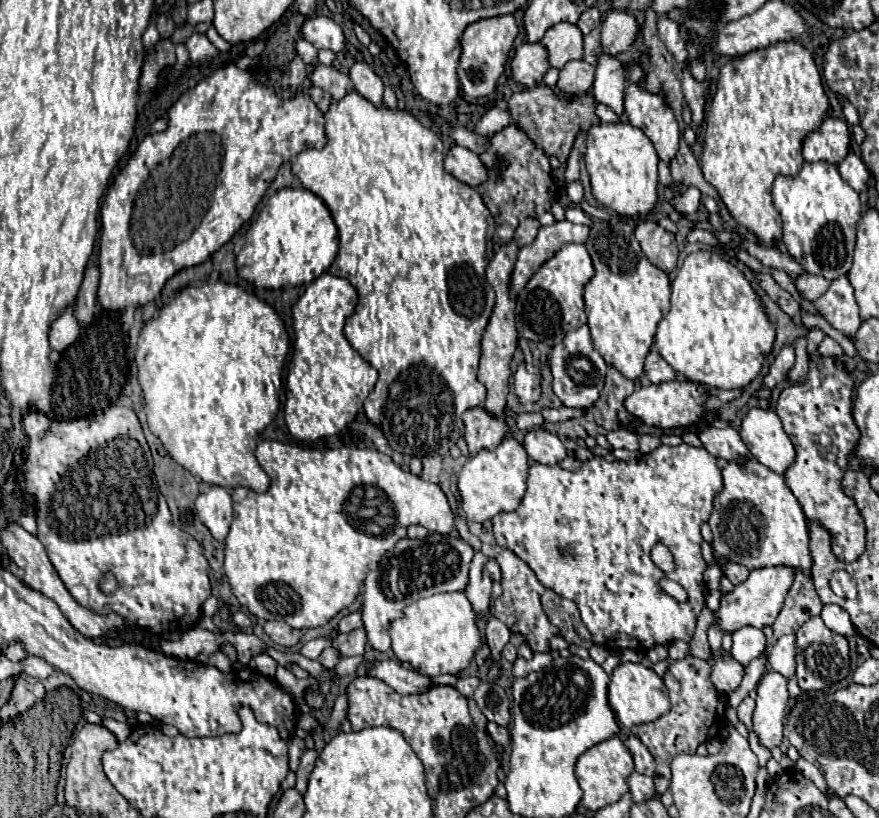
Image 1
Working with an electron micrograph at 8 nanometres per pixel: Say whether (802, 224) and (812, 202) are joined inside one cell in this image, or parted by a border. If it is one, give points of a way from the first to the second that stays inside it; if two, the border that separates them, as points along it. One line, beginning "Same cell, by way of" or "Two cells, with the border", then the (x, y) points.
Same cell, by way of (801, 217), (806, 196)

